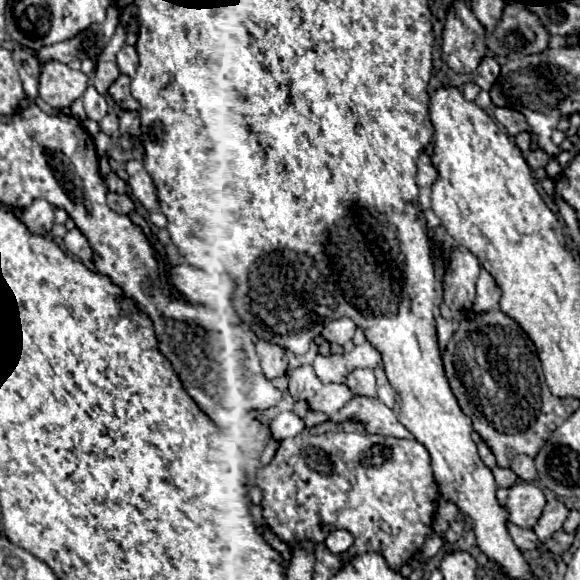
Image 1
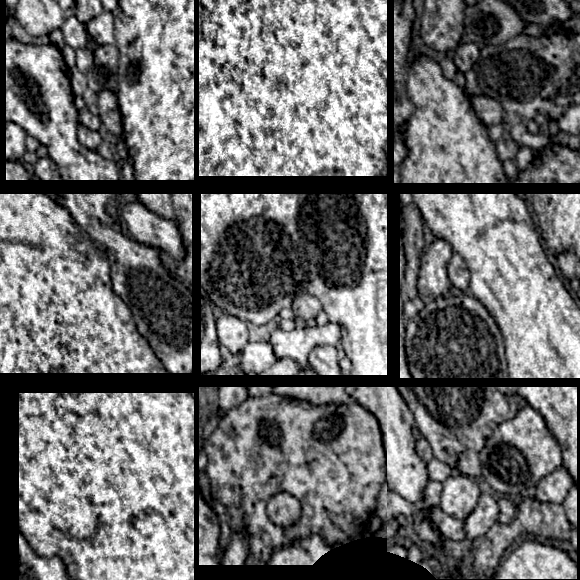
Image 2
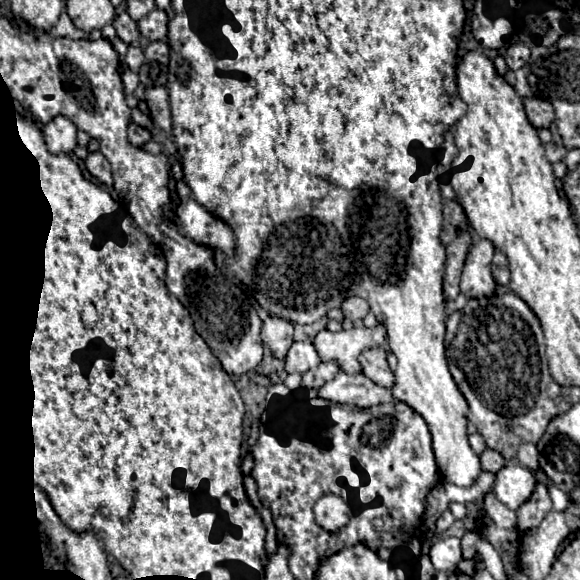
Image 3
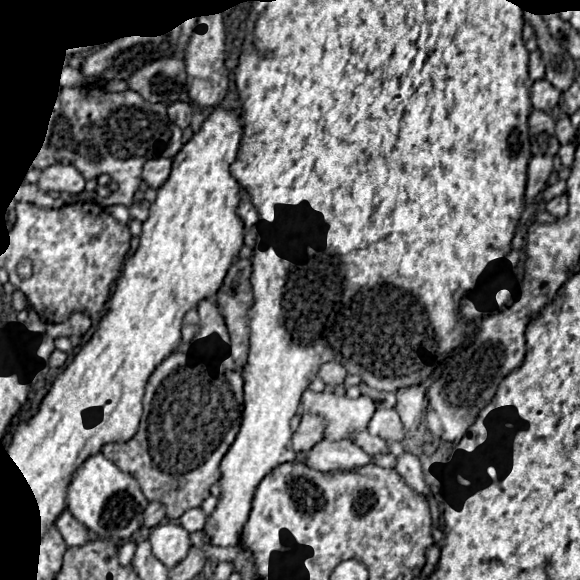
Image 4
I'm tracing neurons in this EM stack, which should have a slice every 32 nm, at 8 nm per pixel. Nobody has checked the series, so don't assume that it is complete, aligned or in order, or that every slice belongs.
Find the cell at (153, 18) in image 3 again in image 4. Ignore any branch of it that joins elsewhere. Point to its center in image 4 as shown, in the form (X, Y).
(543, 96)

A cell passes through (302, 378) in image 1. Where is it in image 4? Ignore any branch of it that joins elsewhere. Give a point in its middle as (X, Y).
(385, 423)

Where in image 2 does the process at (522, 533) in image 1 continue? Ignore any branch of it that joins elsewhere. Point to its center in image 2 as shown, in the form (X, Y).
(450, 529)

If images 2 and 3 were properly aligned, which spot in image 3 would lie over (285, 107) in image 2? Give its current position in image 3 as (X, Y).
(337, 111)

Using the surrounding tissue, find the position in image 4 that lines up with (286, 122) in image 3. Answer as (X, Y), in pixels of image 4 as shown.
(409, 189)

